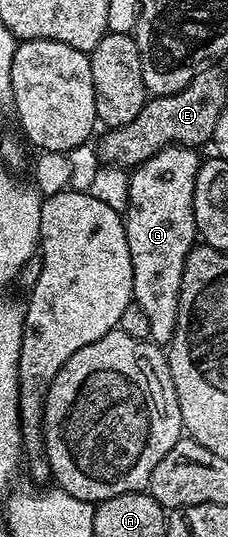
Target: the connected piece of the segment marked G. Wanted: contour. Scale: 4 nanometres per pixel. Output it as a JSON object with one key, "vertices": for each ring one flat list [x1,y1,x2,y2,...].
{"vertices":[[171,145,160,149,152,157,129,172,128,201,124,212,128,249,132,257,132,273,134,274,133,302,144,309,148,316,150,339,159,345,169,344,172,333,176,329,178,302,180,301,180,281,184,273,184,261,188,253,196,246,194,230,194,210,192,209,192,193,200,162,199,152,193,147]]}

